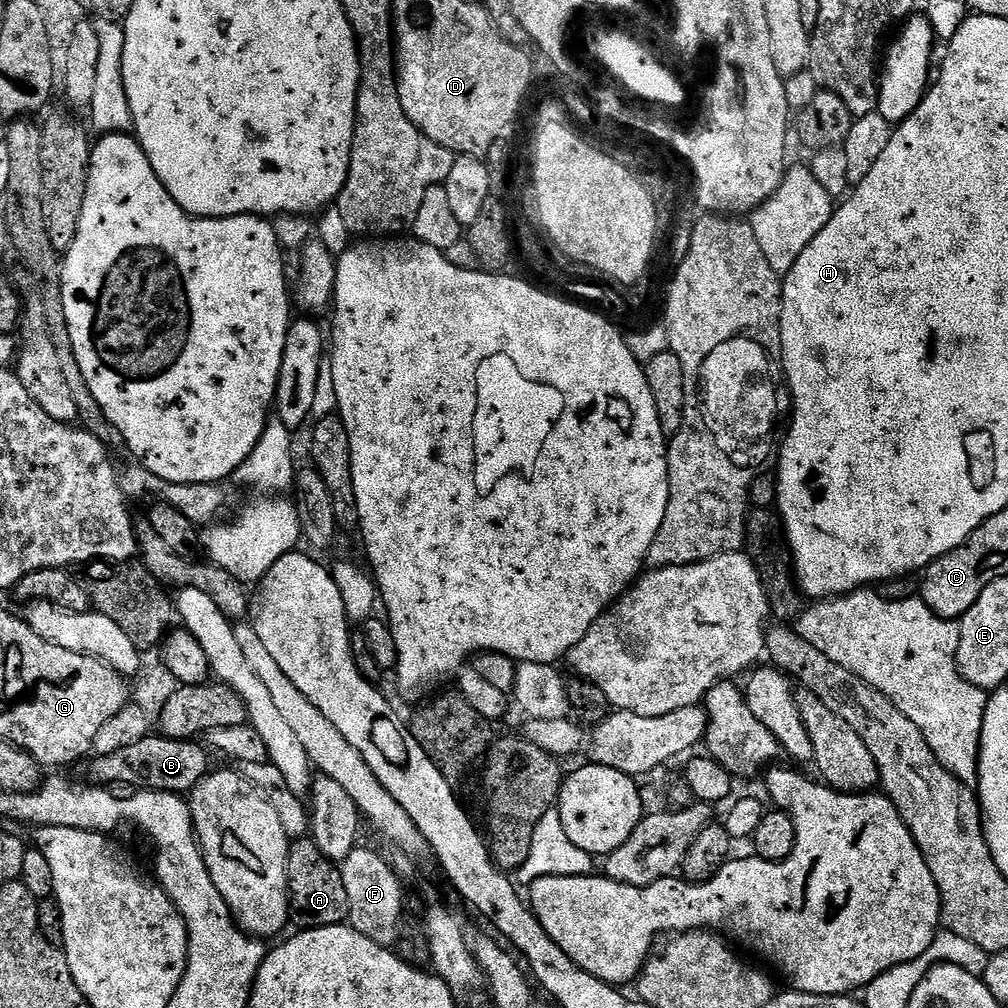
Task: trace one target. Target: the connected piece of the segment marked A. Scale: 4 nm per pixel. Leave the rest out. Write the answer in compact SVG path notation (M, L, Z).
M296 838L288 845L288 903L290 905L290 920L301 929L321 928L345 923L348 919L348 899L346 898L346 882L342 882L339 867L333 861L327 860L318 850L311 838Z

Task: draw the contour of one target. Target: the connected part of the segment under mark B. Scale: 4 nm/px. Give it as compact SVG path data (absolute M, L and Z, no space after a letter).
M163 734L143 736L133 744L125 744L122 748L113 748L100 754L96 760L96 776L100 779L97 781L104 786L117 780L130 782L134 786L147 786L157 792L191 793L210 771L209 749L201 744L195 739L175 740Z

